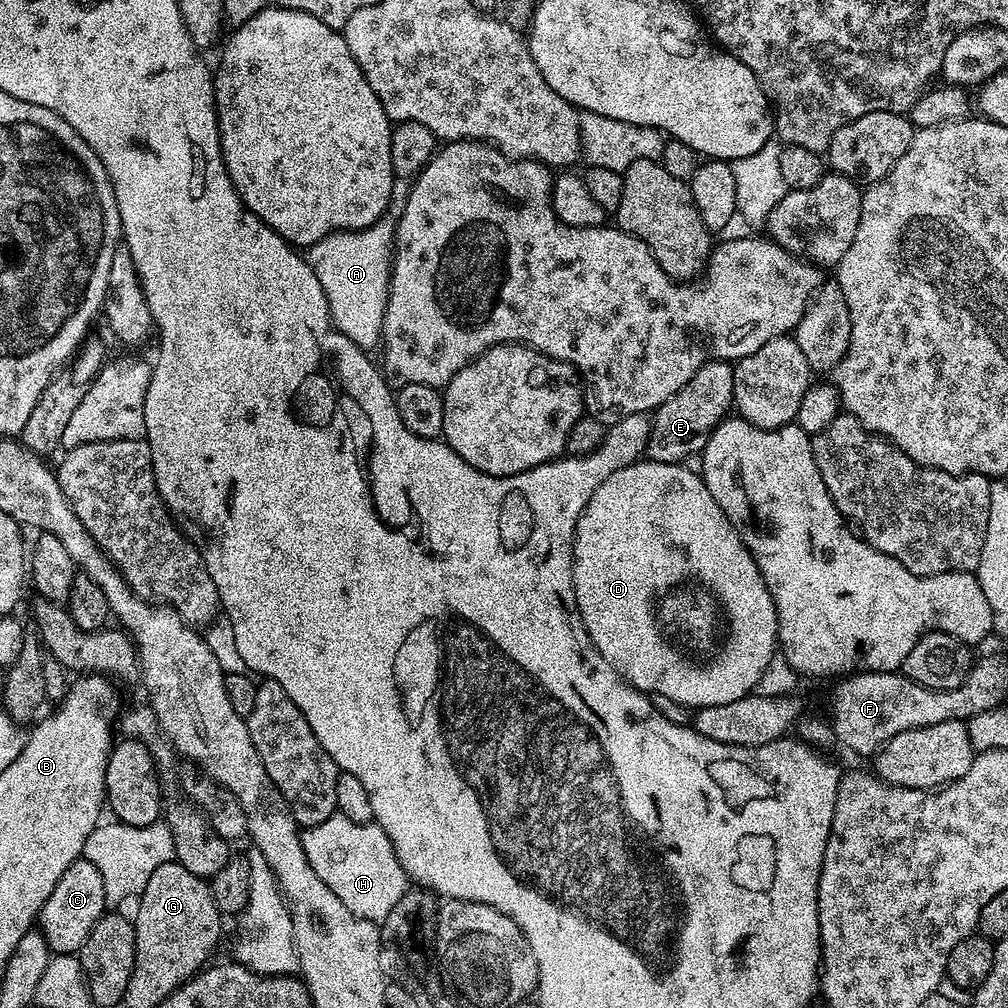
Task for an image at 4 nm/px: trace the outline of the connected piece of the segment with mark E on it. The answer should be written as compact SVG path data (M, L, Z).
M712 360L704 364L666 402L662 402L651 417L652 429L646 449L647 459L663 464L679 464L687 461L687 456L703 453L708 437L729 415L733 407L734 390L733 365L726 360Z

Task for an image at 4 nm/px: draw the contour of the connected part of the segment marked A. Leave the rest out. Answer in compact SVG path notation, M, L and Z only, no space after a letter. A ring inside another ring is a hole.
M385 218L359 232L332 232L307 249L308 265L318 274L336 328L359 348L372 350L384 335L384 311L392 271L396 220Z

